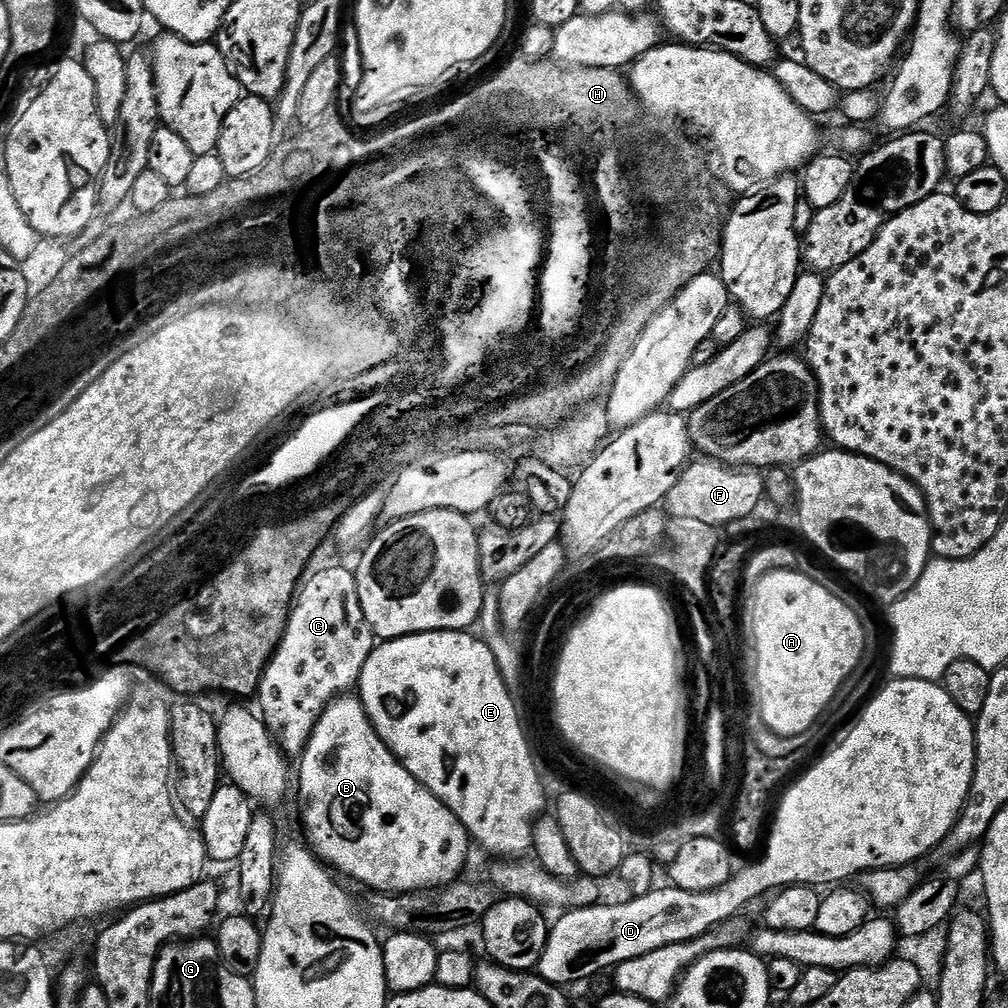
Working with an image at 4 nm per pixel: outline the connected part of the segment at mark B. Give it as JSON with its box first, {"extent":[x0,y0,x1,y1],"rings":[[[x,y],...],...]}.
{"extent":[300,694,470,894],"rings":[[[345,694],[337,696],[333,700],[322,714],[314,734],[308,739],[308,747],[304,749],[300,762],[300,804],[304,807],[304,826],[308,830],[310,840],[308,842],[316,855],[325,864],[335,869],[337,873],[342,872],[350,879],[365,884],[366,887],[372,888],[368,890],[373,893],[391,892],[393,894],[397,892],[427,892],[433,888],[444,888],[447,884],[455,884],[461,879],[460,871],[463,870],[464,863],[468,860],[468,844],[470,845],[468,831],[464,829],[460,819],[433,792],[426,790],[426,786],[422,786],[418,782],[418,778],[414,778],[414,774],[410,774],[410,770],[406,770],[404,763],[388,749],[386,742],[382,742],[378,730],[374,730],[370,718],[366,714],[359,695]]]}

